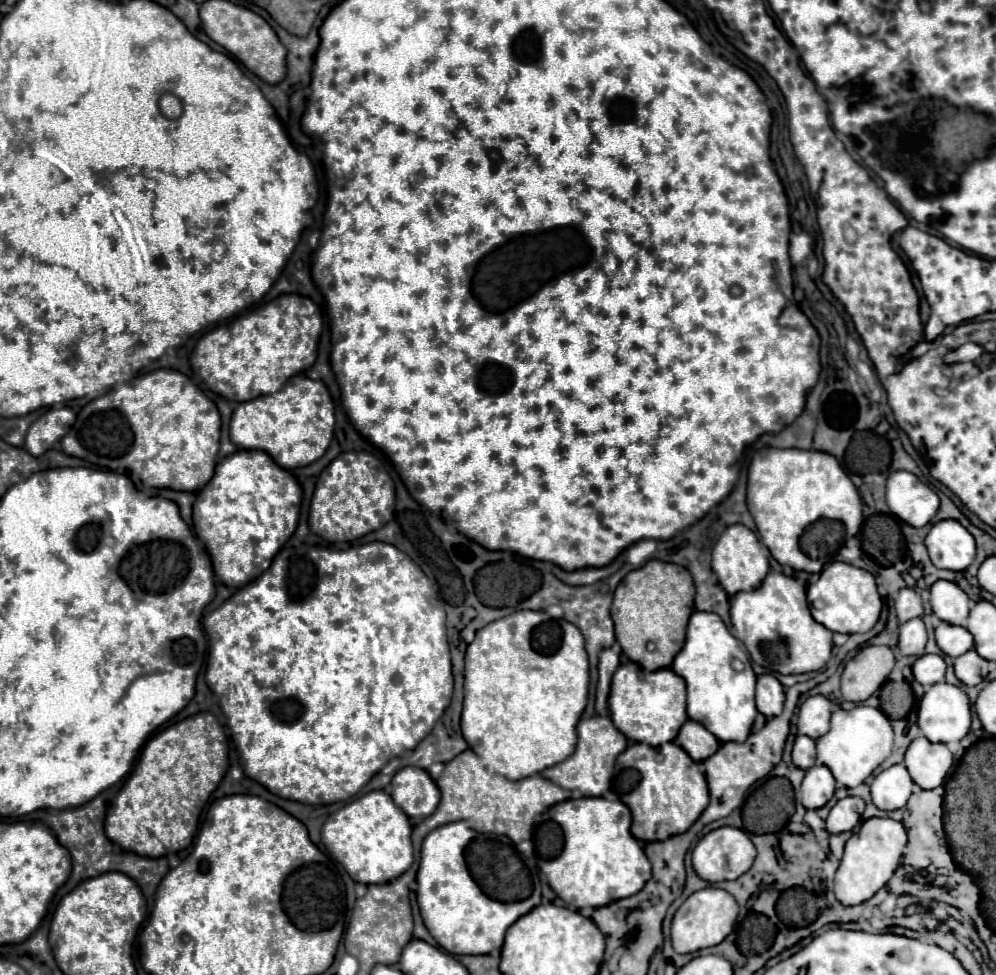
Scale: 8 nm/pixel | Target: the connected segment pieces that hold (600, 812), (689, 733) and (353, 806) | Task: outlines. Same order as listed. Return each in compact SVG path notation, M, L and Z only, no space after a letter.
M604 797L568 799L546 813L534 831L538 867L552 891L576 909L596 909L638 893L652 877L650 861L630 833L630 809Z
M686 721L676 737L676 743L686 749L686 753L696 761L704 761L706 757L714 755L720 747L720 741L706 729L702 727L698 721Z
M370 791L326 819L322 827L322 843L354 881L364 885L388 883L408 871L414 861L410 833L410 819L398 805L394 805L392 797L386 791Z

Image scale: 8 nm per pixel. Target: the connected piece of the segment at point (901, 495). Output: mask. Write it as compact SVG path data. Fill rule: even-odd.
M908 471L890 473L886 503L898 519L912 527L924 527L940 507L938 495Z

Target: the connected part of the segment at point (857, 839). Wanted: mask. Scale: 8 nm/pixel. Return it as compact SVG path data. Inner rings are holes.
M872 817L862 823L860 831L854 833L844 849L842 863L834 877L834 895L842 905L860 905L880 891L894 875L902 849L906 845L906 829L900 821Z

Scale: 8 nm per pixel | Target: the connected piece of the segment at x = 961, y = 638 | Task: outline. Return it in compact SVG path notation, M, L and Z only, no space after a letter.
M944 621L938 623L938 627L936 627L936 643L950 657L960 657L968 649L974 647L974 639L968 629L956 627L956 625L950 625Z

